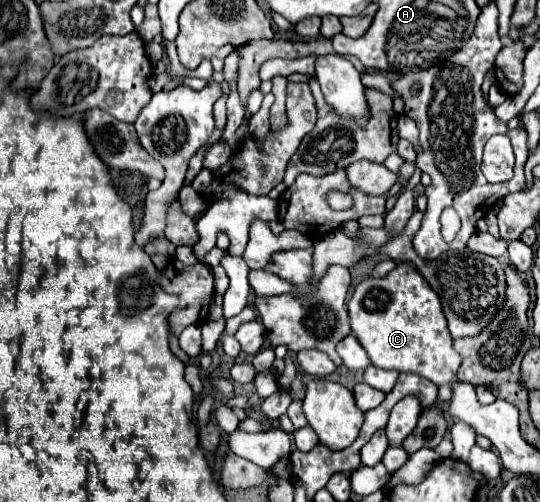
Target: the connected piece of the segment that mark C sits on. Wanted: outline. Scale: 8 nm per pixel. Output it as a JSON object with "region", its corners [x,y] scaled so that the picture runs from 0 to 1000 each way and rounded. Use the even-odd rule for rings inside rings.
{"region":[[[739,524],[717,552],[694,556],[680,552],[661,572],[646,600],[646,631],[650,631],[650,663],[665,675],[672,695],[680,699],[687,723],[706,735],[731,735],[739,743],[772,743],[791,751],[806,767],[831,763],[850,735],[854,711],[839,695],[839,675],[828,659],[828,635],[817,616],[817,600],[809,584],[794,572],[787,552],[761,528]]]}

